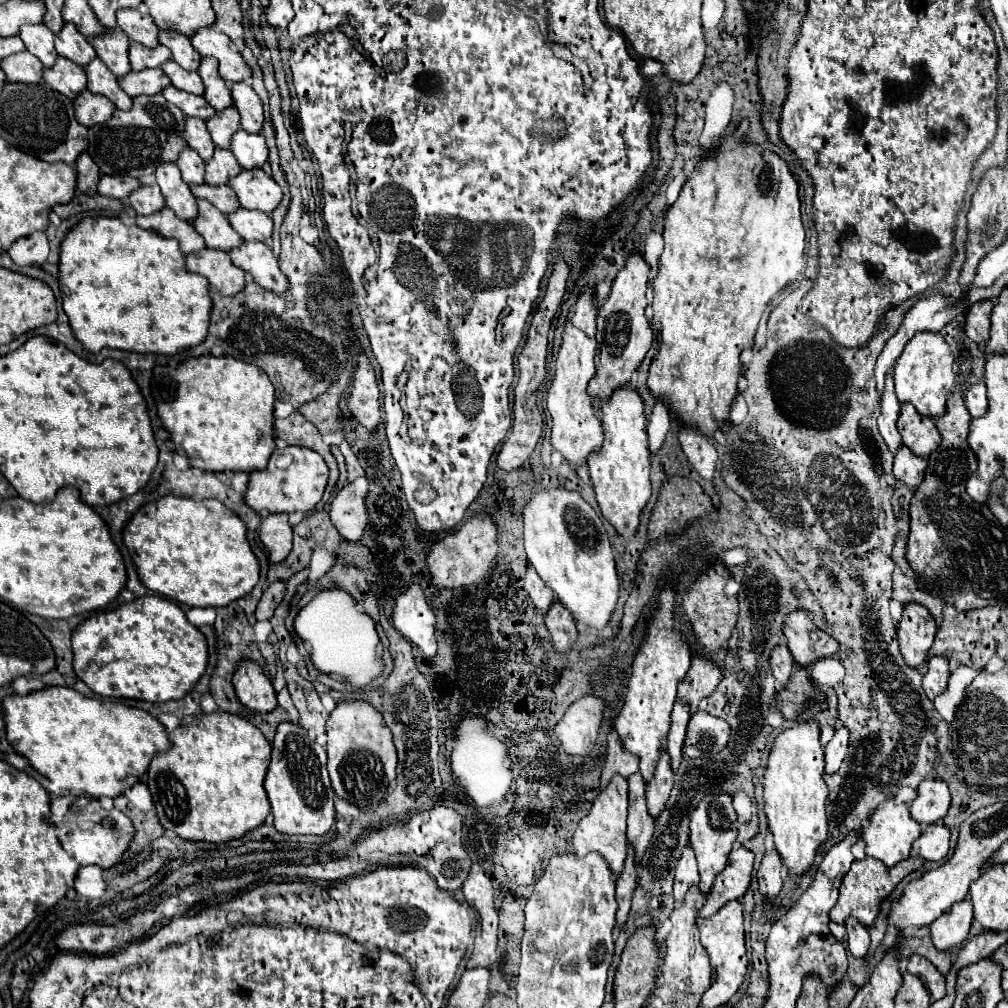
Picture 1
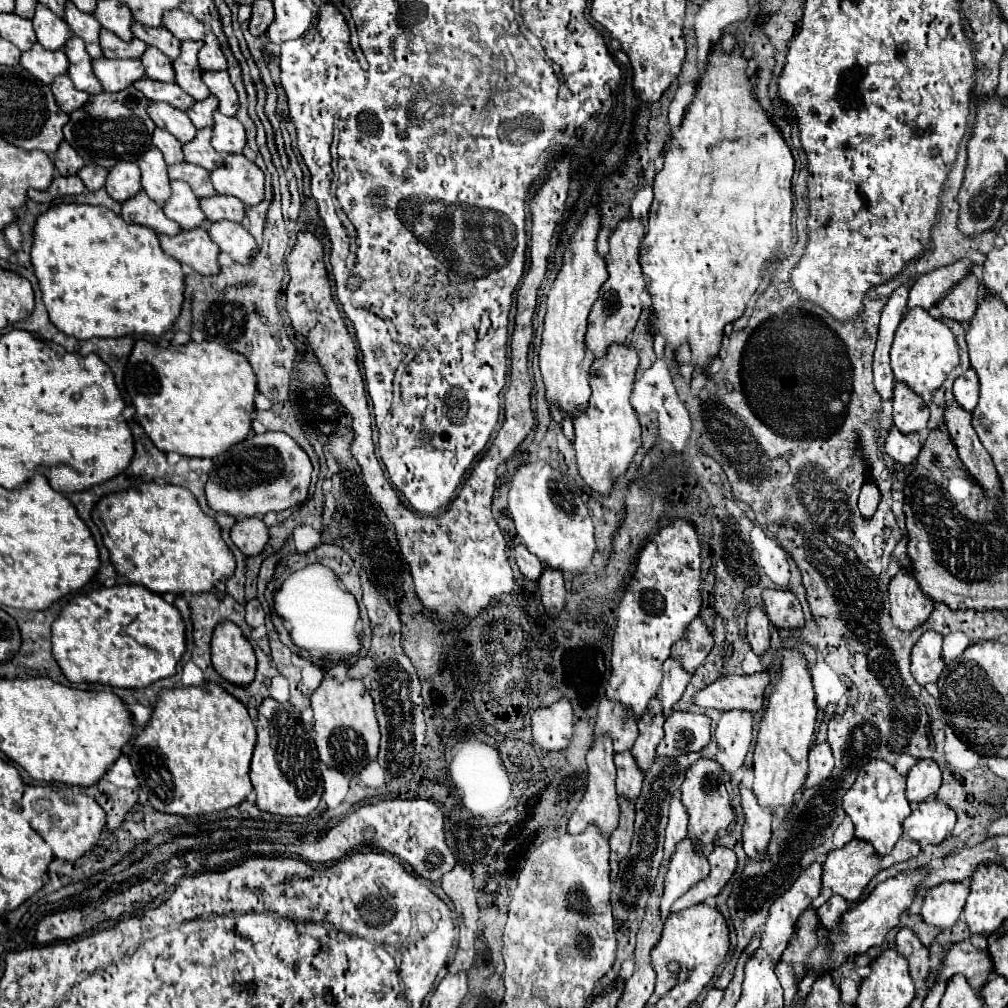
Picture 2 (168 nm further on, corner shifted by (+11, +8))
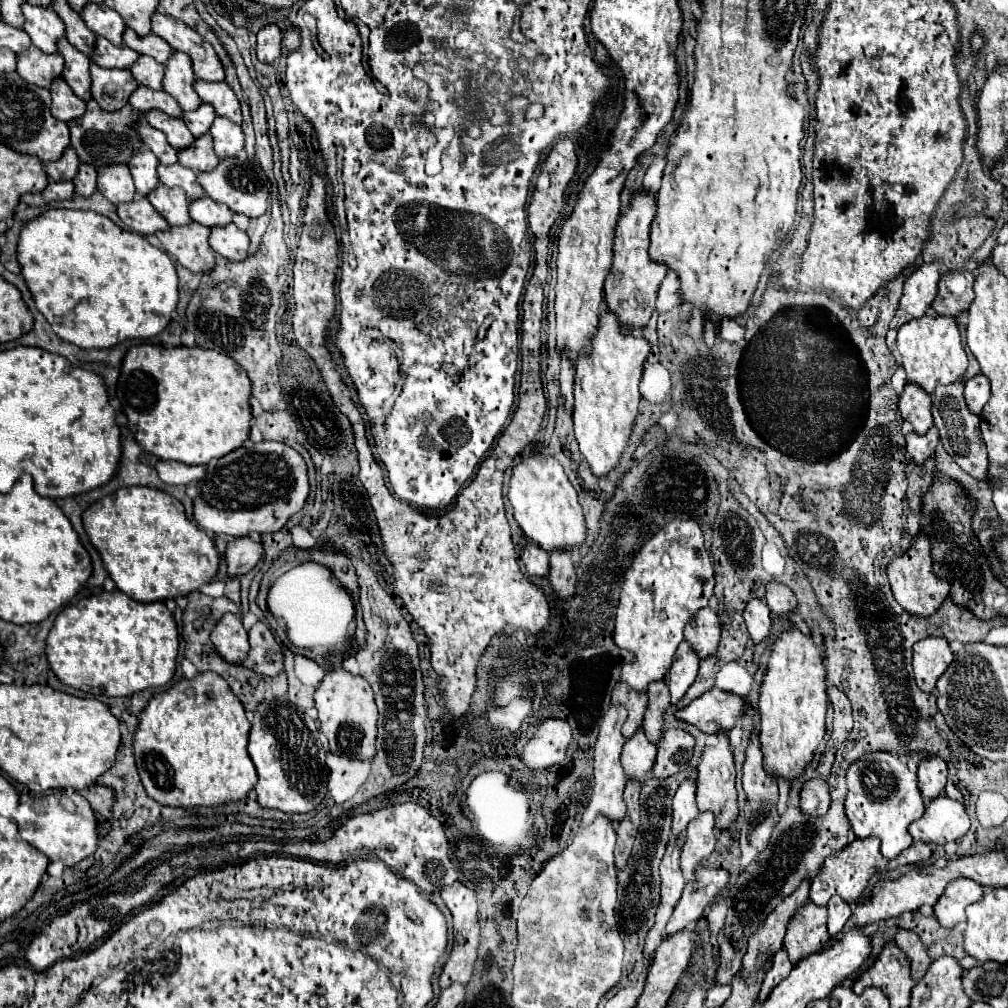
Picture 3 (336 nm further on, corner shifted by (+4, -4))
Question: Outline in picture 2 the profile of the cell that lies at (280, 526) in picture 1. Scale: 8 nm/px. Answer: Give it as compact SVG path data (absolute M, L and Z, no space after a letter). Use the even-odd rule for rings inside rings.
M245 517L231 527L231 541L241 549L245 557L259 555L269 541L269 531L261 519Z

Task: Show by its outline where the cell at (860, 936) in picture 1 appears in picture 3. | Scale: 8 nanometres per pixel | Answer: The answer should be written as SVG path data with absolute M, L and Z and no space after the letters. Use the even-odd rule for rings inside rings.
M838 895L832 897L828 903L828 933L836 935L844 927L844 923L848 923L848 917L852 917L850 905Z

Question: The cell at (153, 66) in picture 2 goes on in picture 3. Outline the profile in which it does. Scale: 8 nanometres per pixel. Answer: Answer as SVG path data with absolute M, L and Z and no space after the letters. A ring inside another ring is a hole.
M142 55L132 67L130 67L132 75L136 77L136 81L140 85L146 85L150 89L162 89L162 81L164 81L164 65L160 65L156 59Z

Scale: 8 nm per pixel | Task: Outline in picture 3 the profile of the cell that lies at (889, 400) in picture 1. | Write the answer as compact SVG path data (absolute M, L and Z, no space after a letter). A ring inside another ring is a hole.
M928 263L920 265L904 283L904 295L900 299L900 307L890 323L886 341L888 349L894 353L896 351L896 331L912 319L918 319L926 315L928 307L932 305L936 291L938 291L938 279L940 279L940 263Z

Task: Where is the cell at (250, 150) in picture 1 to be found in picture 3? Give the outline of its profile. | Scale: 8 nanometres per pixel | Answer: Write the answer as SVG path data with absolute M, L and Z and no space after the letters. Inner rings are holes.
M216 117L216 121L210 127L210 135L214 137L214 151L220 159L236 157L236 153L244 149L244 133L240 125L224 117Z

